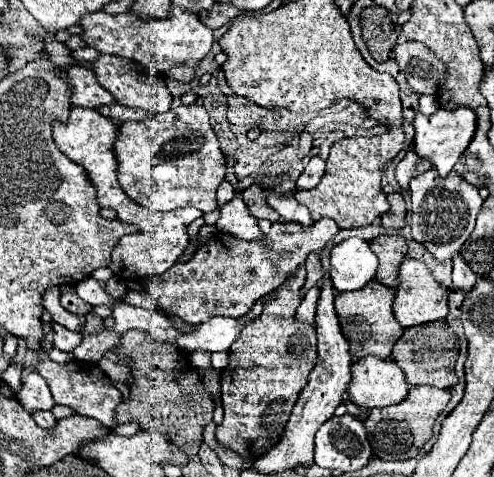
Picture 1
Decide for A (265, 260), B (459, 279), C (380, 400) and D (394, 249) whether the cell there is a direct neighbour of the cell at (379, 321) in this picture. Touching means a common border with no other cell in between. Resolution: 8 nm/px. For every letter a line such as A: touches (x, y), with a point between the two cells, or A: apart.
A: apart
B: apart
C: touches (372, 355)
D: touches (382, 284)

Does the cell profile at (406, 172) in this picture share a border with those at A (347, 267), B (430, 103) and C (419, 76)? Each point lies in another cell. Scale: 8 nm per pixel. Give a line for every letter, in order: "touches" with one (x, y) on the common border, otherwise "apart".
A: apart
B: apart
C: apart

